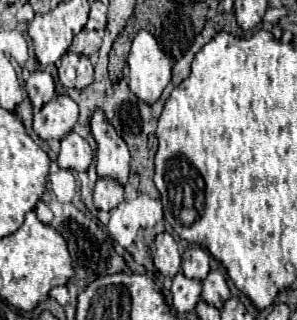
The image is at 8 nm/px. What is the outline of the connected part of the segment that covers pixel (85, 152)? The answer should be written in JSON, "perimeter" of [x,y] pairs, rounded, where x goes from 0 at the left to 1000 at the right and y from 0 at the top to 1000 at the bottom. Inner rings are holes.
{"perimeter":[[[236,409],[209,434],[202,478],[195,478],[195,522],[209,528],[242,528],[242,534],[290,534],[296,516],[310,509],[310,466],[283,428],[269,428],[256,409]]]}

